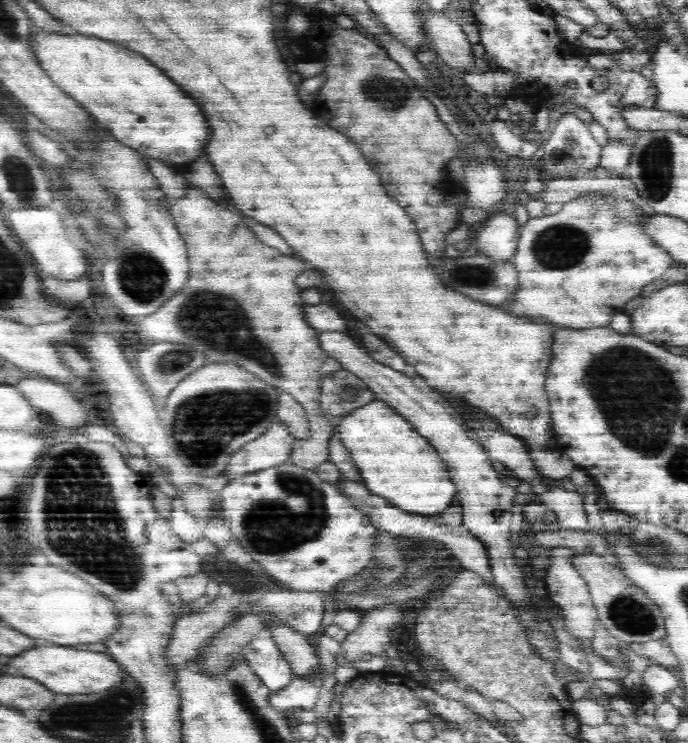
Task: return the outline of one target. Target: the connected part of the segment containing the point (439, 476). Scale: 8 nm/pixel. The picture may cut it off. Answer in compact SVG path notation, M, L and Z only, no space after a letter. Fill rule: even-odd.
M375 398L342 416L338 427L338 435L350 451L358 476L370 492L384 496L390 505L425 518L438 516L450 506L456 488L446 466L426 438L416 434L392 407Z

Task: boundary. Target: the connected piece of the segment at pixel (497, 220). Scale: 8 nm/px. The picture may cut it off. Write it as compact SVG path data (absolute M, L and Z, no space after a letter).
M497 210L490 211L487 223L477 232L475 243L482 255L494 259L514 257L519 237L514 217Z

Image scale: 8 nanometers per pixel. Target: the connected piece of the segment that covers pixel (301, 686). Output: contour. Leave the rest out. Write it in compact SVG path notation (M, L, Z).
M295 676L286 686L269 690L266 701L281 716L293 709L312 709L318 699L322 681L323 676L322 680L317 681L306 681Z

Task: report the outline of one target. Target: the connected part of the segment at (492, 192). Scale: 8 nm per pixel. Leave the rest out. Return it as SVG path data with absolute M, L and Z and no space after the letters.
M488 162L486 166L469 166L464 168L466 183L468 188L464 189L463 192L467 194L465 205L470 208L491 208L494 204L502 202L506 196L504 187L507 182L506 178L495 164Z

